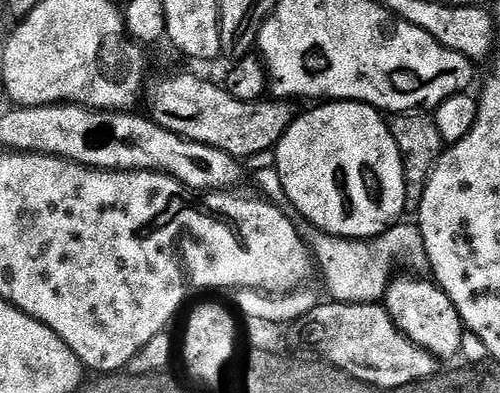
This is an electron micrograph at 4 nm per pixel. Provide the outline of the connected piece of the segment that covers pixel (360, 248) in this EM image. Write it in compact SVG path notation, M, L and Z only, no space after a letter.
M295 219L294 228L297 237L302 239L312 258L323 275L329 296L336 303L353 304L378 304L390 287L393 273L387 269L399 263L408 274L425 277L430 274L428 253L425 249L424 238L416 224L405 225L398 223L386 229L382 234L369 240L342 239L330 235L322 228L315 227L307 219Z

